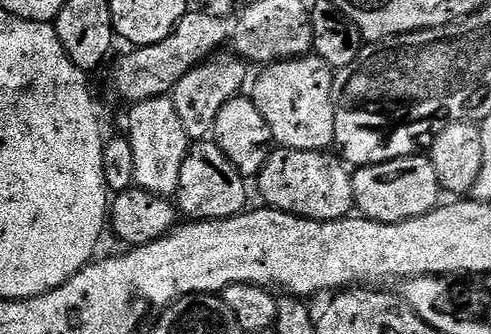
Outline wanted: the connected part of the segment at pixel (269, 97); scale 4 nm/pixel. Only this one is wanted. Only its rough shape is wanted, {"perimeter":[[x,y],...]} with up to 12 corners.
{"perimeter":[[273,61],[249,89],[272,142],[335,143],[335,73]]}

